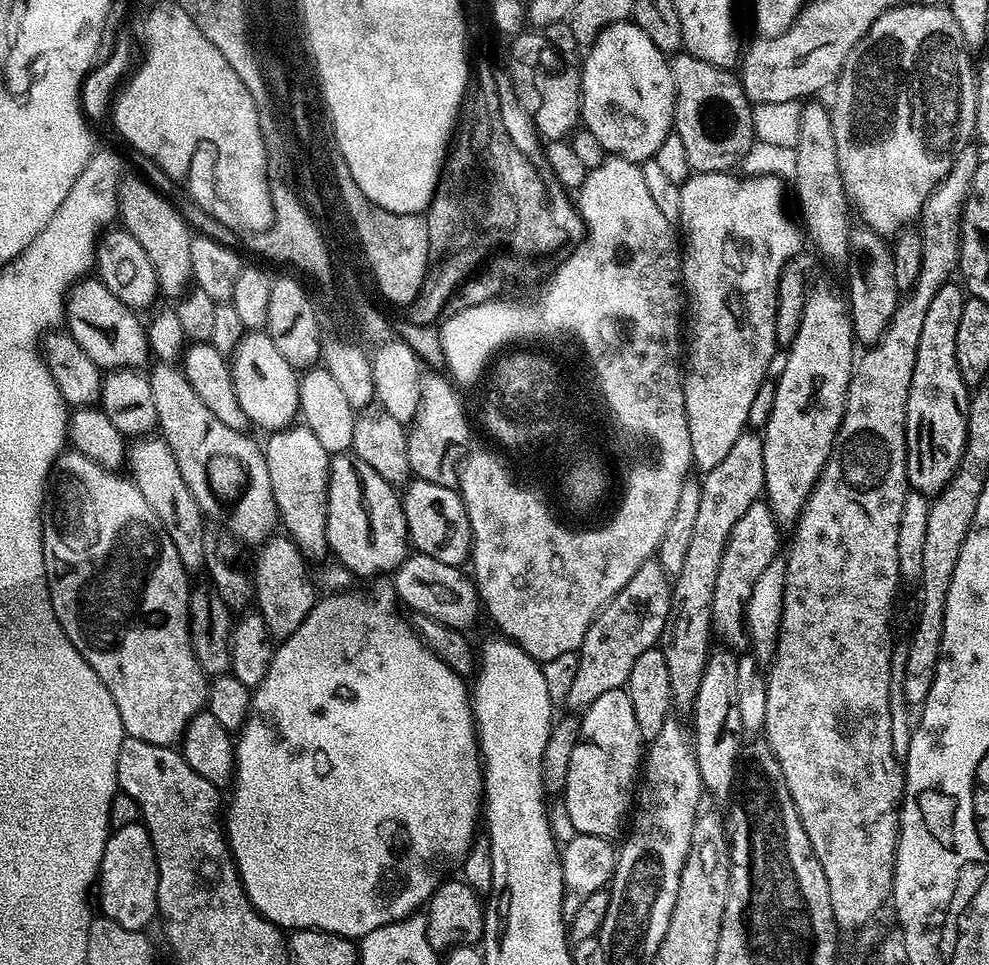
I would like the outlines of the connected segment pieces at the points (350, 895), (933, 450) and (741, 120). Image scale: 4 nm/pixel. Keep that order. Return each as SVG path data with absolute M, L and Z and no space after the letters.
M345 590L329 595L329 600L317 599L312 609L305 616L296 630L288 637L281 639L275 645L272 653L272 661L262 678L262 682L256 685L252 692L252 701L248 703L248 715L244 717L235 741L235 775L234 783L231 785L232 801L226 804L226 835L228 837L228 850L232 853L232 862L236 865L236 872L240 876L240 882L244 887L244 893L248 895L248 901L255 906L260 915L265 916L268 921L276 925L281 930L295 930L298 928L317 928L333 932L339 936L349 938L359 938L370 934L370 930L378 930L378 926L386 926L395 920L401 920L411 916L421 906L427 905L428 899L432 896L441 882L449 875L448 867L452 863L463 861L468 848L472 845L474 837L477 835L476 823L479 825L482 820L482 801L484 798L484 769L480 762L480 745L476 742L476 722L472 718L472 701L470 699L470 688L465 677L459 676L438 654L434 654L426 645L421 642L419 636L410 627L407 619L403 620L398 613L392 609L392 604L384 596L363 596L357 590Z
M954 282L944 284L934 296L930 307L926 310L926 318L922 322L922 334L918 338L918 358L914 362L914 374L910 378L910 394L906 402L906 422L904 437L906 438L906 474L911 491L920 492L926 497L935 497L937 492L946 487L955 474L956 467L964 453L968 441L968 402L969 385L962 382L962 374L958 370L958 362L954 354L954 333L958 330L958 314L962 314L965 302L963 289Z
M679 51L671 57L672 77L676 91L676 118L674 131L682 138L682 147L686 150L686 158L690 162L692 172L728 172L741 163L750 146L756 140L756 131L752 125L753 105L750 103L740 77L735 71L719 68L710 62L702 62L702 58L694 58L686 51Z

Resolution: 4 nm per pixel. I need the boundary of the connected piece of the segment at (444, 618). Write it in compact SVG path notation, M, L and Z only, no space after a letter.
M414 552L400 564L393 579L399 598L417 615L434 618L446 626L461 630L468 630L476 615L481 615L482 605L476 595L476 585L463 567L438 562L429 555Z

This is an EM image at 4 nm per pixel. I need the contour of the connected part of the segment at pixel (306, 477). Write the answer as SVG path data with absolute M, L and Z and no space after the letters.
M303 422L281 428L267 438L268 441L263 441L262 451L266 470L270 474L270 490L274 494L276 514L283 531L291 537L305 557L327 557L329 551L326 518L328 517L330 453L322 450L316 435Z

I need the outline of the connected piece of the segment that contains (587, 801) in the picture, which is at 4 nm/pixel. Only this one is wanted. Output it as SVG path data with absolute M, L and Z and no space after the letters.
M627 689L606 691L588 705L581 715L580 736L570 756L562 791L566 814L575 833L594 834L604 839L615 837L631 809L632 789L640 772L643 753L644 741Z

